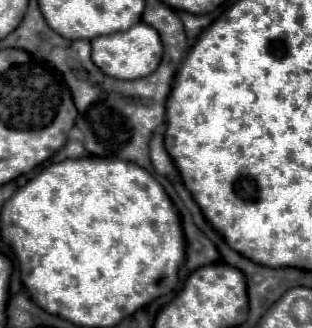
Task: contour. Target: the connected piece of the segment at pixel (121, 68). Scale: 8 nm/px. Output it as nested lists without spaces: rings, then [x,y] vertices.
[[[138,22],[130,30],[114,32],[106,36],[98,36],[92,40],[92,60],[96,66],[100,66],[108,76],[122,78],[122,80],[136,80],[152,74],[162,58],[162,40],[156,28],[150,24]]]

